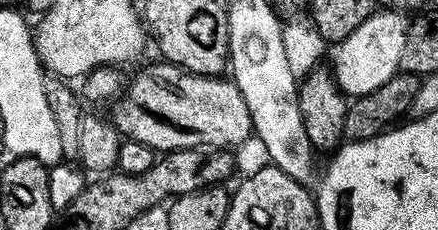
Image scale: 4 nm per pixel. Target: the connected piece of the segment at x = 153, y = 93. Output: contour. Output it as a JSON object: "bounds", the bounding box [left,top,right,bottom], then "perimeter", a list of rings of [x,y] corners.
{"bounds":[112,64,254,154],"perimeter":[[[161,64],[140,70],[134,82],[125,86],[117,102],[118,110],[112,114],[114,126],[123,138],[139,141],[163,154],[173,149],[225,149],[251,140],[254,124],[248,115],[248,103],[244,103],[244,95],[240,95],[233,80],[225,76],[205,77],[178,65]]]}

